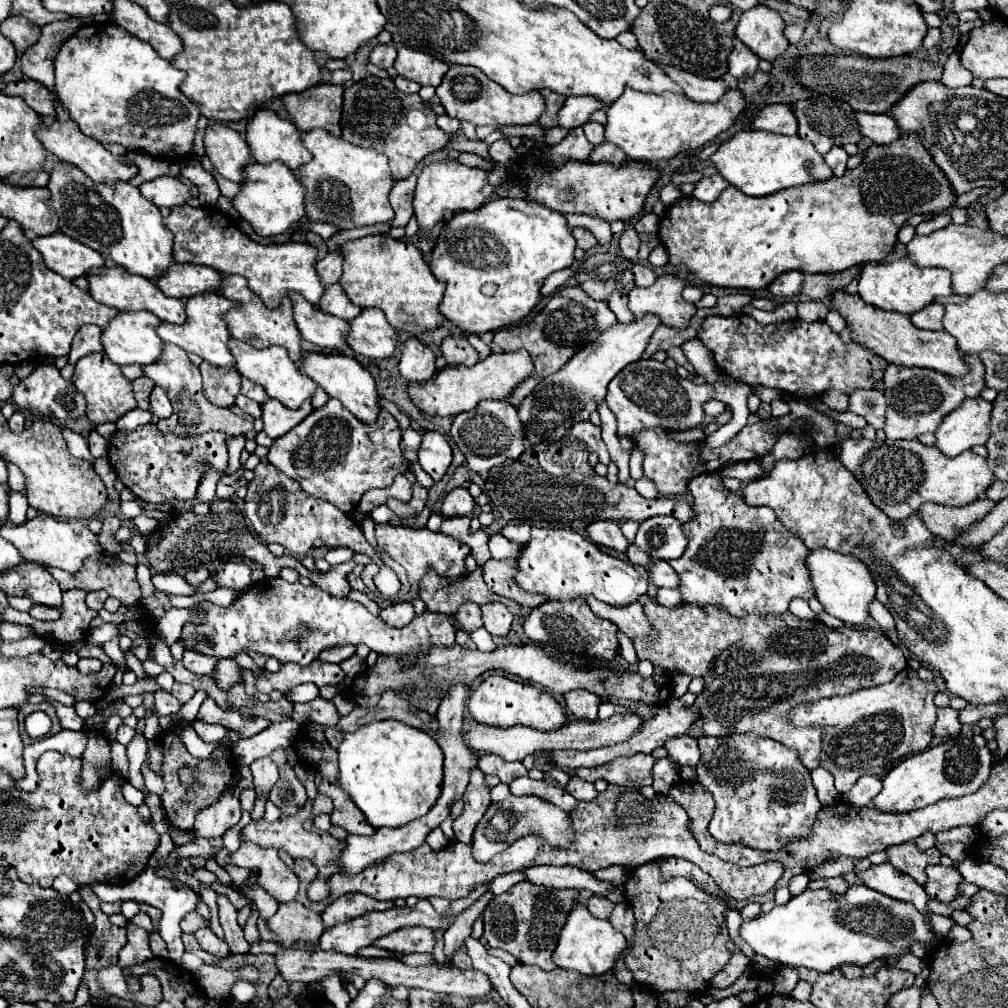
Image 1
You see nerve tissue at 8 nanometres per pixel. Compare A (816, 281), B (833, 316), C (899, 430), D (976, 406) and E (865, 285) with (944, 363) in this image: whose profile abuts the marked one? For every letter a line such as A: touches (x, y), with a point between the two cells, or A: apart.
A: touches (836, 290)
B: touches (840, 314)
C: touches (937, 370)
D: apart
E: touches (881, 308)

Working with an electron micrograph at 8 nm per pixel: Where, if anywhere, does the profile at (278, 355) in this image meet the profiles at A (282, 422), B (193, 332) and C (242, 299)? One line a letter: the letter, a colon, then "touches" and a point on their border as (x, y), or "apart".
A: touches (288, 406)
B: touches (231, 352)
C: touches (266, 347)

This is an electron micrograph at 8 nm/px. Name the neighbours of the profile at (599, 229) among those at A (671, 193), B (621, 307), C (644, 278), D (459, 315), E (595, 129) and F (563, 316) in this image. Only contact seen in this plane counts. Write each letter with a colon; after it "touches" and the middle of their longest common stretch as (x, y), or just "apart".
A: apart
B: apart
C: apart
D: touches (567, 222)
E: apart
F: apart

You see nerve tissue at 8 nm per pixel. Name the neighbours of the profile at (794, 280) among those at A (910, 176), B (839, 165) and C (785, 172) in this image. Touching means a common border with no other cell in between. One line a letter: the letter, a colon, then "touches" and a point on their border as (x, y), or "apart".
A: touches (785, 272)
B: apart
C: apart

